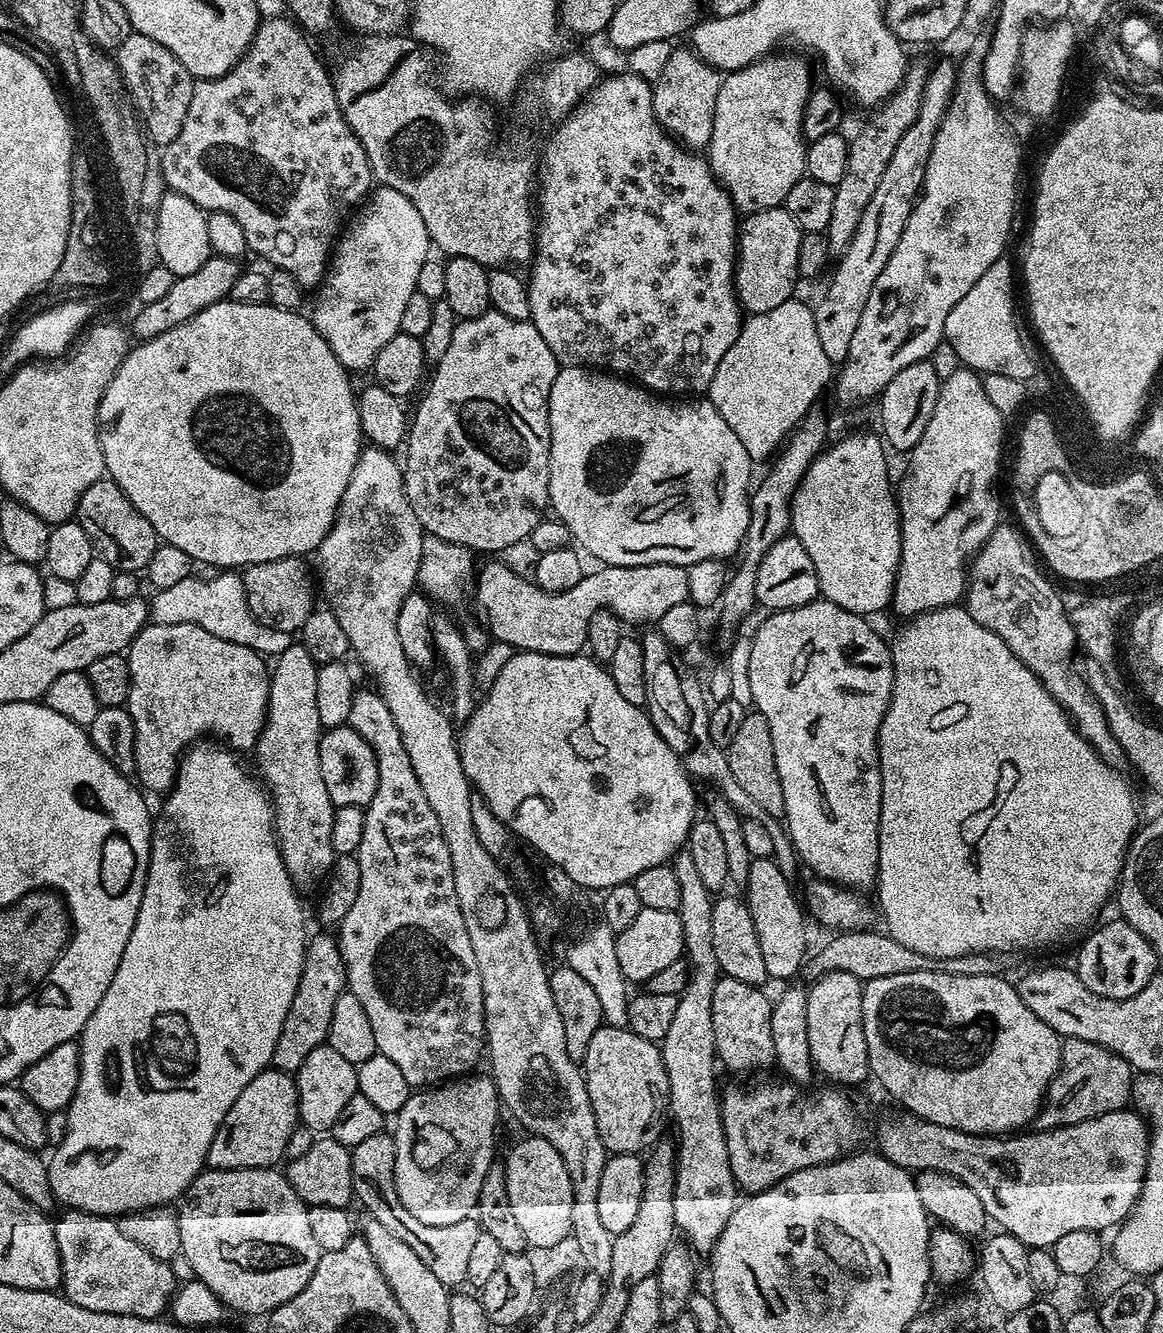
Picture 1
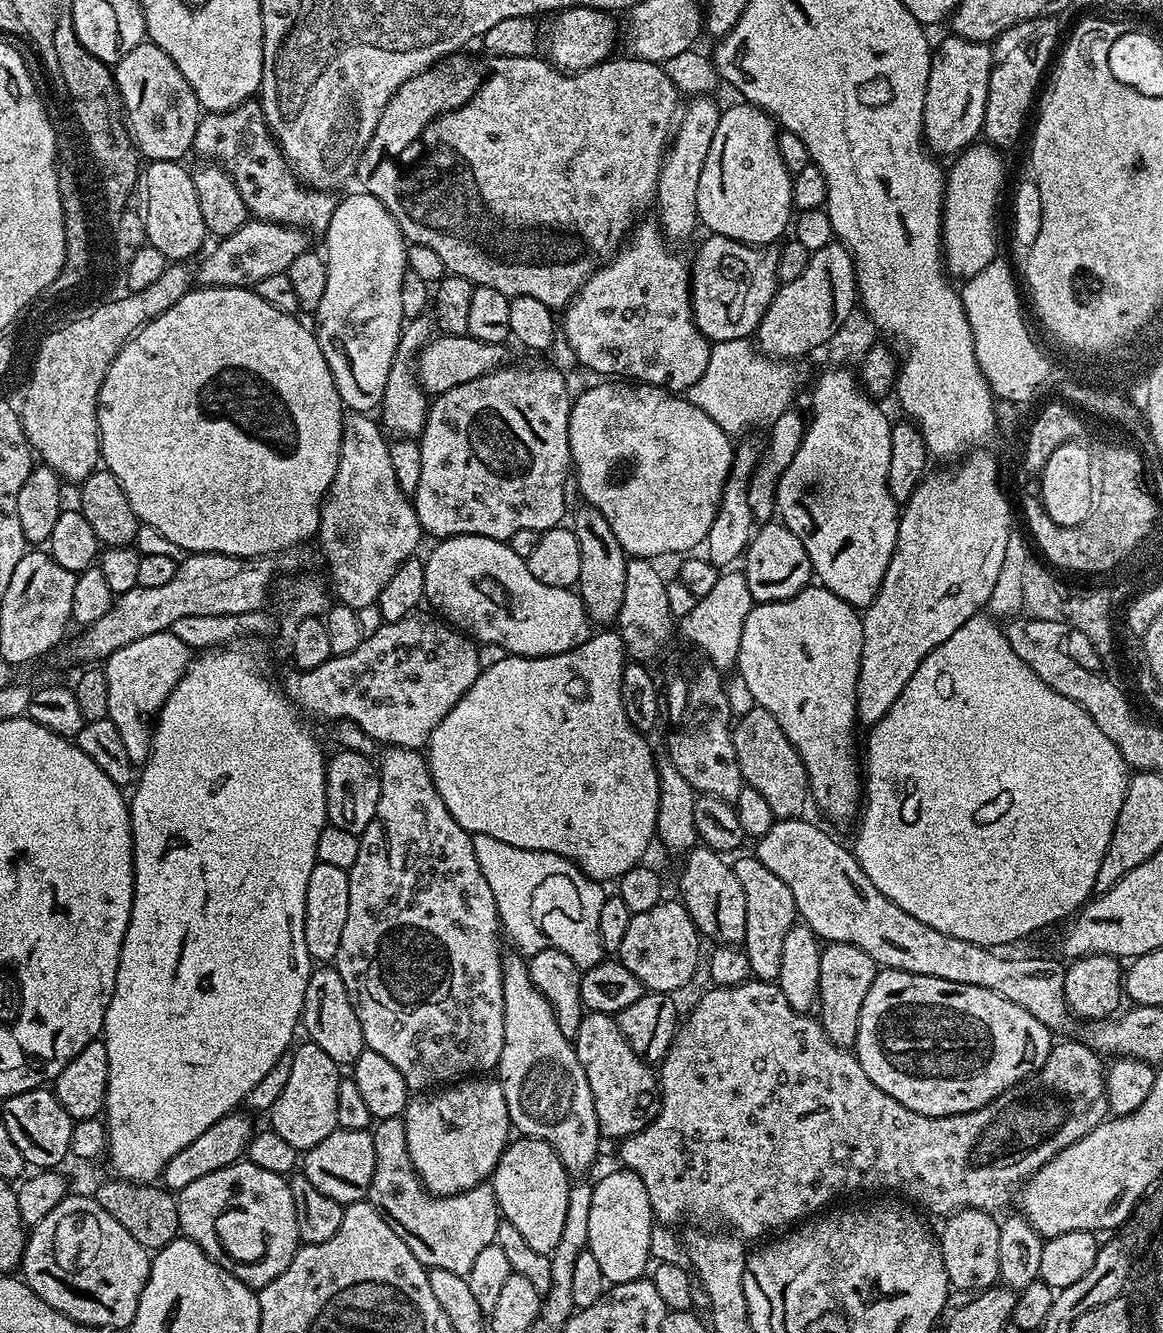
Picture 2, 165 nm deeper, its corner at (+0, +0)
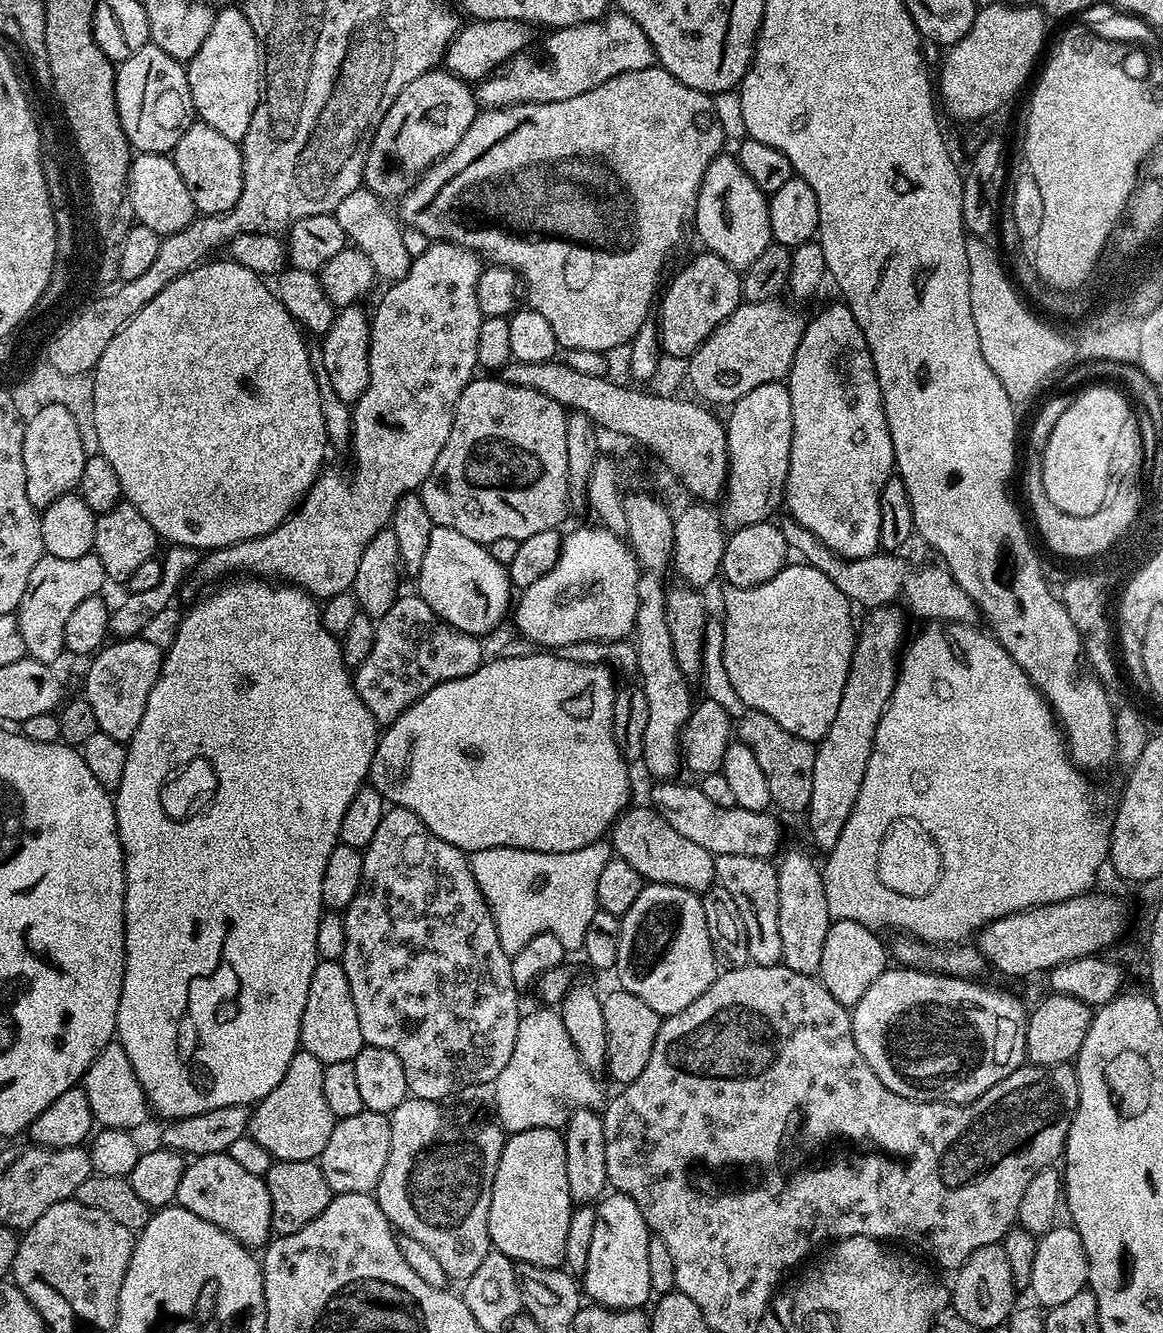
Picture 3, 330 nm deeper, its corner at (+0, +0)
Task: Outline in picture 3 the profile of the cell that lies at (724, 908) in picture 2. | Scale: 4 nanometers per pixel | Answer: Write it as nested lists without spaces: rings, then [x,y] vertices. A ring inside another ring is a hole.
[[[632,806],[621,812],[610,829],[610,843],[613,853],[630,862],[646,882],[673,884],[697,894],[707,892],[716,884],[716,857],[702,850],[698,842],[690,842],[690,838],[678,834],[651,806]]]

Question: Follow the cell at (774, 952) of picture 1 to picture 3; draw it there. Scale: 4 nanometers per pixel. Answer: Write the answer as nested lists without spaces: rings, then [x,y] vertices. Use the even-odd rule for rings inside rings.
[[[722,854],[716,857],[716,884],[719,887],[730,890],[734,902],[738,902],[738,910],[742,913],[742,922],[746,922],[746,938],[750,942],[750,961],[758,966],[770,966],[782,961],[782,937],[778,934],[778,874],[776,873],[776,864],[771,859],[763,856],[751,856],[750,854]]]

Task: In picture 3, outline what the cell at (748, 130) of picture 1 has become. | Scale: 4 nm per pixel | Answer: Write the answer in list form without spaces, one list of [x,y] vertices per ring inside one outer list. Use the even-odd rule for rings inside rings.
[[[735,155],[715,156],[702,178],[696,203],[694,232],[700,235],[703,247],[722,258],[732,268],[743,270],[762,255],[762,250],[773,243],[770,230],[769,197],[754,184],[754,178],[742,170]]]

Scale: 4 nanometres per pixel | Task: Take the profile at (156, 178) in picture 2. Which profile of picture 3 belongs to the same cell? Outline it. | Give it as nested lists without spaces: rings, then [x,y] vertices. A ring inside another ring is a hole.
[[[145,152],[133,159],[128,169],[128,194],[135,219],[150,226],[161,238],[182,230],[197,215],[190,190],[186,190],[186,182],[182,182],[182,174],[178,174],[172,159],[164,154]]]

